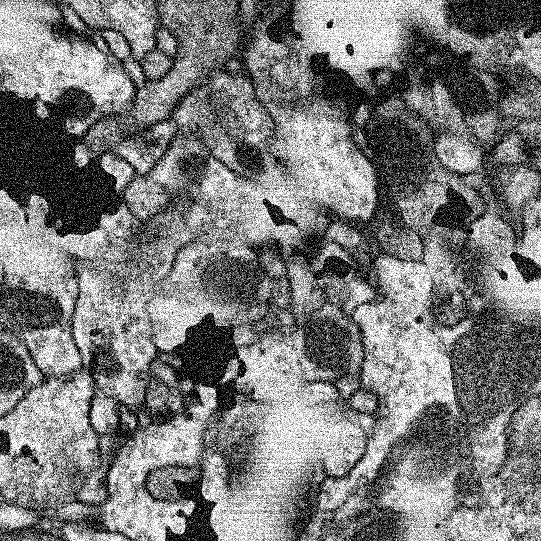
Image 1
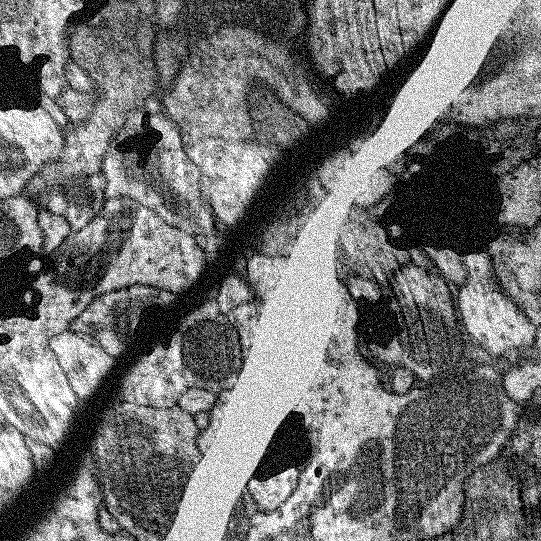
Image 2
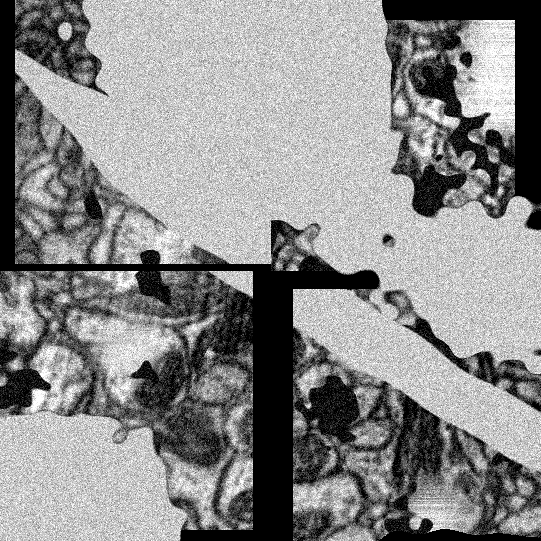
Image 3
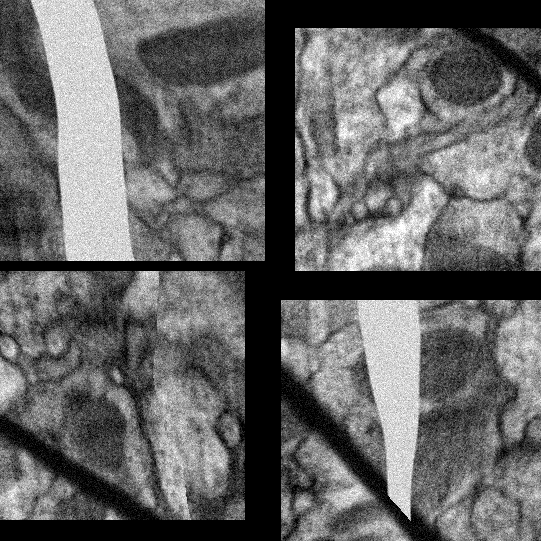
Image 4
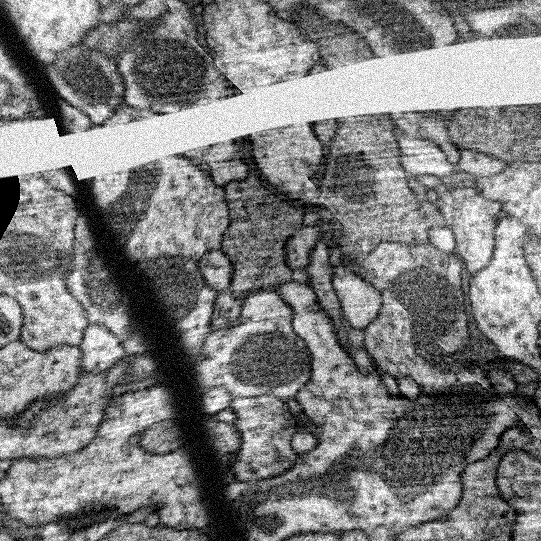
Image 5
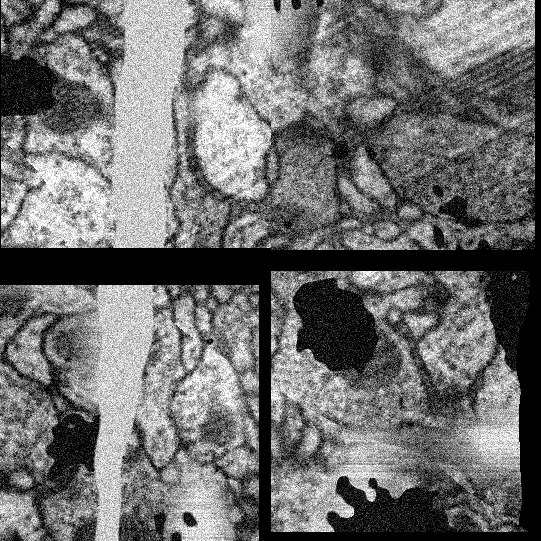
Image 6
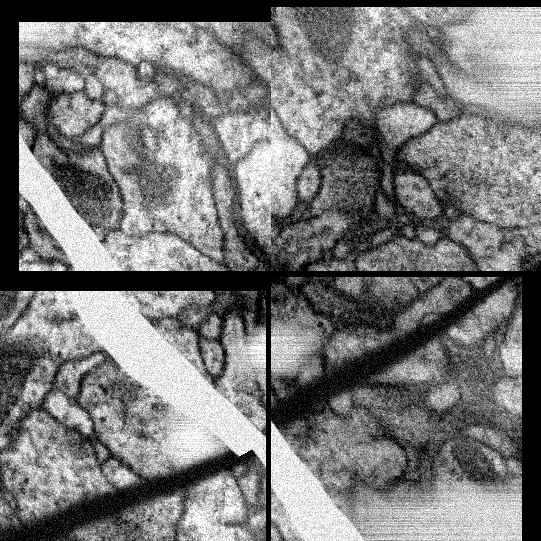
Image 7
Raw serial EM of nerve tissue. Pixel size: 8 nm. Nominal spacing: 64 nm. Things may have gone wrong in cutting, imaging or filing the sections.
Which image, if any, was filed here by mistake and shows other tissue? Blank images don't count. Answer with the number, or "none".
3

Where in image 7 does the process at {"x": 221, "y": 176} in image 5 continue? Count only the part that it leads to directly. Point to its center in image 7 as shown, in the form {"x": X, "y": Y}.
{"x": 166, "y": 179}

